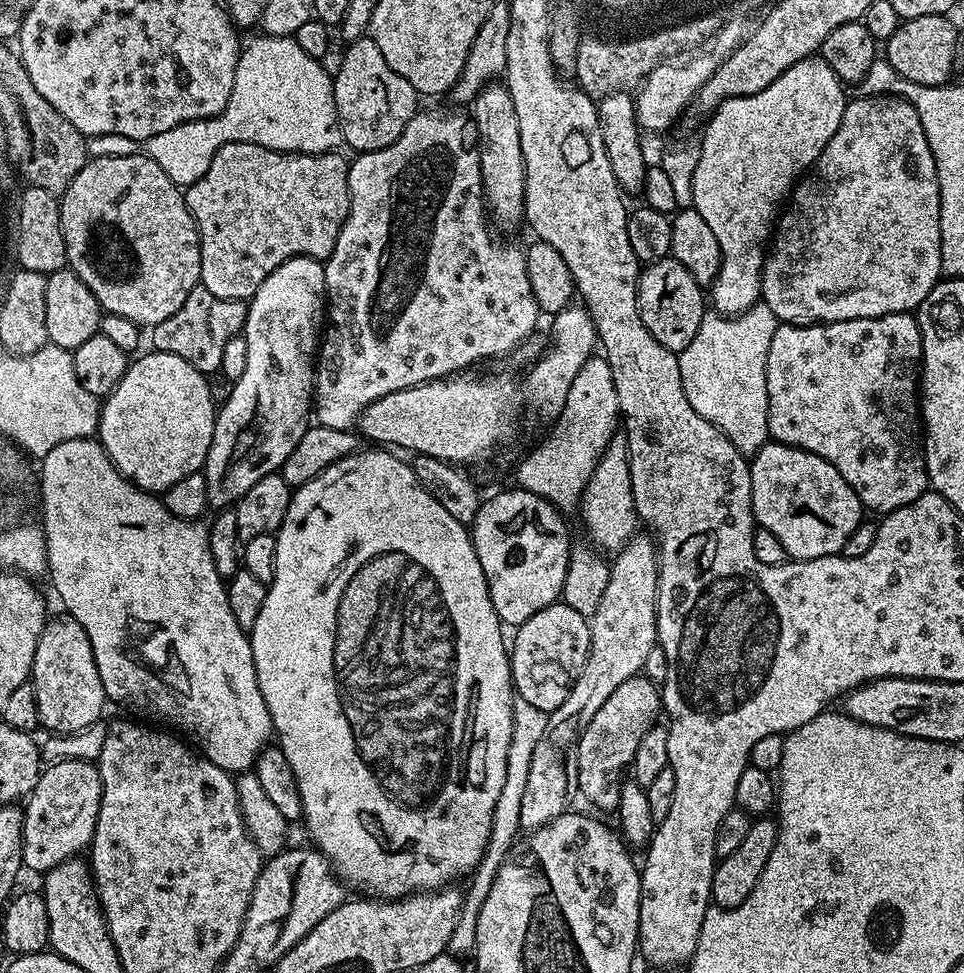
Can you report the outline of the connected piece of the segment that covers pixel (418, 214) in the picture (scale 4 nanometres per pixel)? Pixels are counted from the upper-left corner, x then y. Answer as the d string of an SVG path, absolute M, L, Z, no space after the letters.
M417 111L416 115L410 118L410 122L406 122L406 130L402 130L402 134L394 143L390 146L386 146L382 150L361 152L355 158L357 160L355 161L353 159L348 165L348 217L342 226L342 230L338 234L338 242L334 242L334 250L328 255L327 260L323 261L324 290L326 293L326 327L323 329L322 339L318 344L318 355L314 361L314 420L315 423L321 424L322 426L330 426L334 430L342 430L343 428L351 429L353 425L359 421L360 415L370 406L370 402L374 402L386 394L394 394L398 390L406 390L407 388L418 386L419 384L428 384L431 380L442 380L445 376L463 373L465 370L471 369L468 367L470 367L475 360L488 360L491 356L504 356L510 351L513 353L516 349L519 349L521 341L537 331L536 323L542 319L540 307L534 298L534 290L530 290L530 278L526 274L525 249L523 247L500 248L499 242L492 237L492 232L488 229L488 224L490 225L490 216L486 211L486 205L484 203L484 183L482 182L482 170L480 169L480 154L478 151L478 141L476 139L476 126L470 122L470 116L467 111Z

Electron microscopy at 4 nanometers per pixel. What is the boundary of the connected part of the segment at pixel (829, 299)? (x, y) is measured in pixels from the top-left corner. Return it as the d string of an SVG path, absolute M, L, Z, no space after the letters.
M868 94L864 100L849 99L844 105L844 113L842 114L842 122L838 126L838 130L834 134L834 138L830 138L830 142L826 142L826 146L822 150L822 154L817 158L816 163L812 165L810 171L797 183L796 187L790 193L790 199L787 201L786 207L779 213L778 223L774 228L774 235L770 240L770 247L767 249L764 257L764 269L762 270L762 282L760 283L760 300L766 306L770 306L770 310L774 310L777 321L782 324L833 324L834 322L842 322L843 320L857 320L858 318L878 318L886 314L894 314L895 312L915 313L920 303L926 298L926 294L930 294L930 290L934 290L934 286L940 283L942 279L942 269L940 267L940 191L938 190L938 174L936 173L936 159L930 150L930 142L926 138L926 130L922 130L922 122L918 118L916 108L908 100L901 100L899 96L891 94Z

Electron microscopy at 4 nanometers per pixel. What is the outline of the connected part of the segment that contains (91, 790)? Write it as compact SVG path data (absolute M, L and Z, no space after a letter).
M63 760L57 764L49 764L43 769L34 786L34 790L26 797L24 809L24 825L22 826L22 846L20 859L23 867L37 874L49 872L66 860L80 854L82 848L87 849L92 843L94 826L98 822L98 810L102 802L102 778L100 769L91 760Z

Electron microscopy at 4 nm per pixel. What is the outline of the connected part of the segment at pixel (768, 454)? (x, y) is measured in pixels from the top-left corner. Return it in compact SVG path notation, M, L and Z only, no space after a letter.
M769 442L763 444L751 457L750 482L752 483L752 515L759 527L770 530L778 542L788 551L792 560L813 560L823 556L843 553L846 538L862 523L862 505L858 494L850 490L846 478L830 466L818 454L810 454L801 448L791 448L785 444Z

